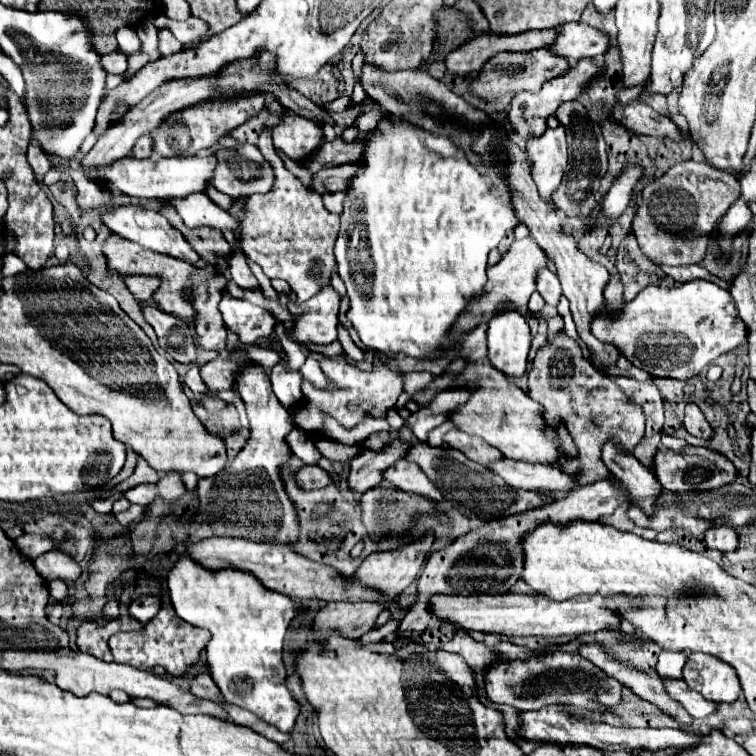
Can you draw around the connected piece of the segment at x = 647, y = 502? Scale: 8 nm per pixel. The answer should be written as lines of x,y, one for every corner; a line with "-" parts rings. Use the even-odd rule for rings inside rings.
610,442
604,446
602,460
626,488
628,502
634,502
634,506
638,506
646,516
652,516
656,500
662,492
662,486
654,478
654,474
644,468
632,454
622,454
618,446
610,446

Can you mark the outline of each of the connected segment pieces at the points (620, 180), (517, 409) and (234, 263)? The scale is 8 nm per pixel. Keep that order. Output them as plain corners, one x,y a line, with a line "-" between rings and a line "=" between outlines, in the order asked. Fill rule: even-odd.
630,166
630,168
626,168
626,172
622,176
618,176
612,182
612,186
604,198
604,214
608,220
618,218
626,210
626,206
630,204
630,198
632,198
632,190
640,182
640,176
642,176
642,168
=
486,358
480,362
470,362
460,374
446,374
446,376
436,376
424,390
412,394
410,400
414,400
420,408
428,406
434,400
434,394
442,390
452,390
452,388
466,388
472,386
470,398
454,408
454,412
448,414
448,418
454,422
454,426
466,434
478,434
486,444
492,448
500,450
504,458
518,460
518,462
530,462
530,464
556,464
558,462
558,450
554,448
556,442
542,430
544,420
542,420
542,410
538,402
534,402
526,392
522,392
518,386
512,384
510,378
504,374
498,374
=
232,248
230,256
228,256
228,264
230,264
230,276
234,282
238,282
242,286
256,286
258,284
258,280
254,278
254,274
248,266
248,258
242,248

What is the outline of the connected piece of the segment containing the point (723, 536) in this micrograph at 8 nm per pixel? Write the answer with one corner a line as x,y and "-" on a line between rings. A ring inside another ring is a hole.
720,526
720,528
710,528
706,532
706,544
714,550
720,550
720,552
732,552
738,548
738,536
736,532
732,530
732,538
726,534
726,528

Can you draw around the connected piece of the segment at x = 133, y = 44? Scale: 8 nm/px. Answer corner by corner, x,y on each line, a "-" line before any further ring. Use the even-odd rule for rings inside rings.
118,28
114,32
114,36
116,36
118,46
122,46
124,52
138,52
140,50
140,40
138,40
134,28

